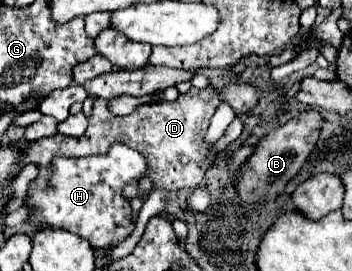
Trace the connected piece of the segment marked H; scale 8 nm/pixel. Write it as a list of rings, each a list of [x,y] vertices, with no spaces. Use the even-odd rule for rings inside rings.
[[[113,144],[109,148],[109,152],[103,156],[89,156],[89,158],[55,156],[49,166],[39,166],[39,174],[27,190],[25,206],[31,210],[27,220],[37,230],[41,230],[43,226],[69,230],[69,232],[89,240],[93,248],[105,248],[111,244],[121,244],[125,238],[129,238],[133,234],[135,222],[137,222],[137,216],[133,214],[133,208],[131,208],[131,200],[123,194],[123,190],[133,180],[139,180],[141,176],[145,176],[145,172],[147,172],[145,156],[135,152],[127,144]]]

